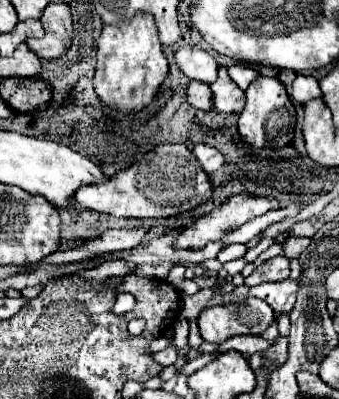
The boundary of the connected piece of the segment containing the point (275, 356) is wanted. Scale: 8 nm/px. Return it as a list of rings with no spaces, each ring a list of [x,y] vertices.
[[[277,337],[277,343],[273,347],[259,351],[259,353],[253,353],[249,357],[249,365],[259,375],[261,367],[277,369],[285,363],[285,359],[287,359],[287,337]]]

